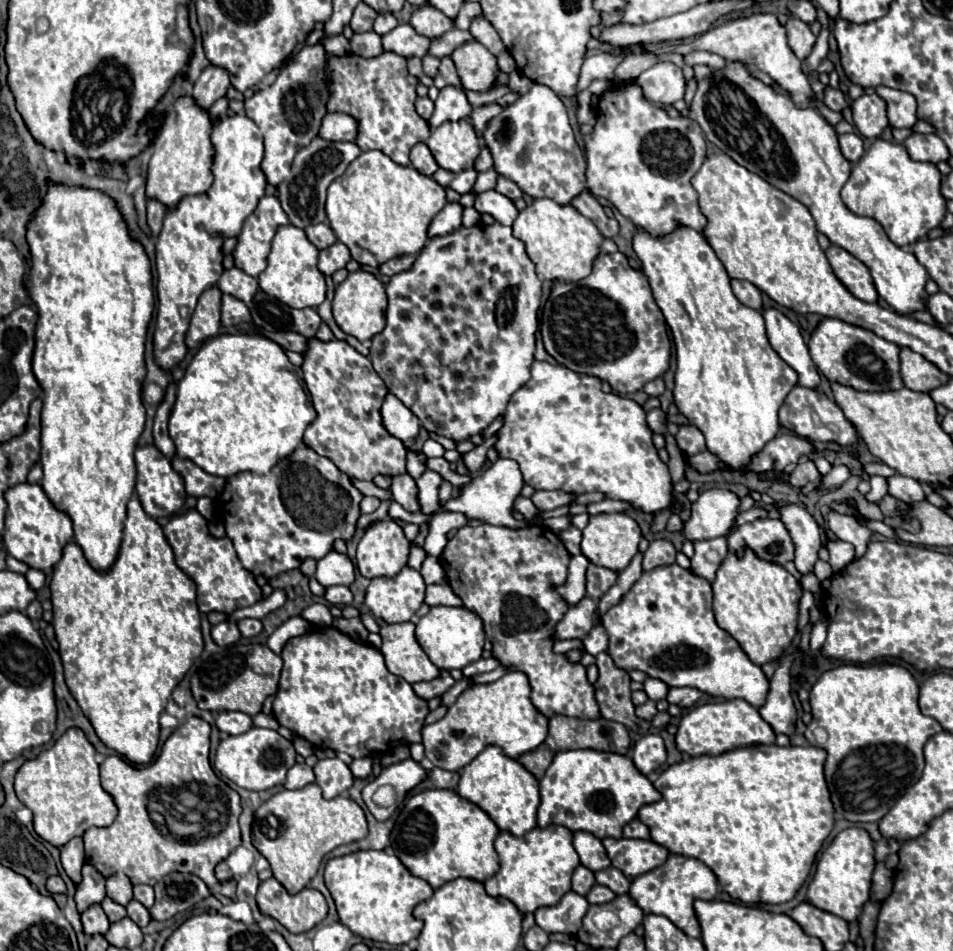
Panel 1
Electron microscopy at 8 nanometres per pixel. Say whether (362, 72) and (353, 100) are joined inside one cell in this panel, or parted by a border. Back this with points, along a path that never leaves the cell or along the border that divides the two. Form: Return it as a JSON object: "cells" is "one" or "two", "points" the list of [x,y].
{"cells":"one","points":[[354,88]]}

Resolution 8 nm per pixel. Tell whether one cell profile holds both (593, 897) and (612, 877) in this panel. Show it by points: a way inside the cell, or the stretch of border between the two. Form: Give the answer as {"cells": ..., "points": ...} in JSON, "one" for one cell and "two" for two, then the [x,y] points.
{"cells":"two","points":[[595,883],[610,888],[610,890],[612,890],[612,892],[614,892],[614,894],[617,895]]}

